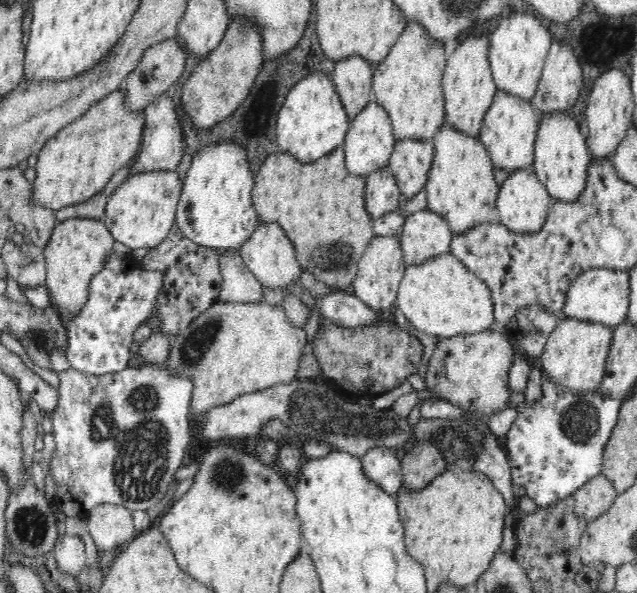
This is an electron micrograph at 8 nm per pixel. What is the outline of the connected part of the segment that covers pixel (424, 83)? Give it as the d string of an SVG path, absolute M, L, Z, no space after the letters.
M411 21L387 57L373 68L375 101L387 111L396 142L411 139L433 143L435 133L446 118L442 88L445 67L443 44L427 34L427 27Z

